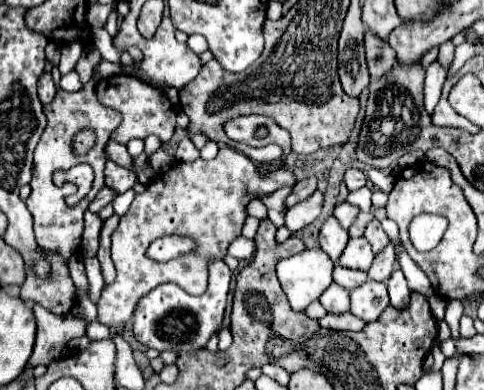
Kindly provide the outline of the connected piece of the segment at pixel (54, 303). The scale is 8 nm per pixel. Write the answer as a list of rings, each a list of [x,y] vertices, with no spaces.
[[[51,254],[51,266],[55,266],[55,282],[39,282],[39,278],[27,274],[21,286],[21,298],[37,302],[53,314],[69,314],[75,304],[73,280],[67,266],[59,262],[59,254]]]

